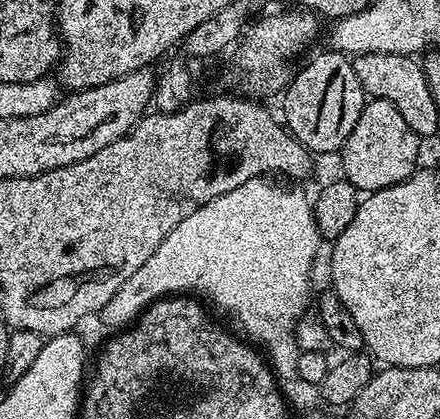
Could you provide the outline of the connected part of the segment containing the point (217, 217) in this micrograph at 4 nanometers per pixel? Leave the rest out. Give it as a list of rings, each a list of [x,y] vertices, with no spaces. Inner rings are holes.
[[[265,177],[252,179],[239,185],[239,189],[231,189],[231,193],[223,193],[223,197],[215,197],[215,201],[207,201],[207,205],[195,209],[191,217],[183,217],[183,221],[163,237],[159,249],[155,249],[155,253],[151,253],[151,257],[147,257],[147,261],[127,277],[127,281],[123,281],[119,293],[103,305],[99,320],[103,326],[113,327],[109,329],[124,329],[159,298],[182,293],[206,295],[246,331],[244,334],[254,344],[263,348],[272,367],[281,367],[285,375],[293,375],[293,355],[298,351],[295,328],[297,320],[306,314],[308,308],[305,306],[309,303],[309,274],[313,271],[317,246],[322,246],[322,243],[308,194],[305,196],[301,191],[280,187],[277,181]]]

